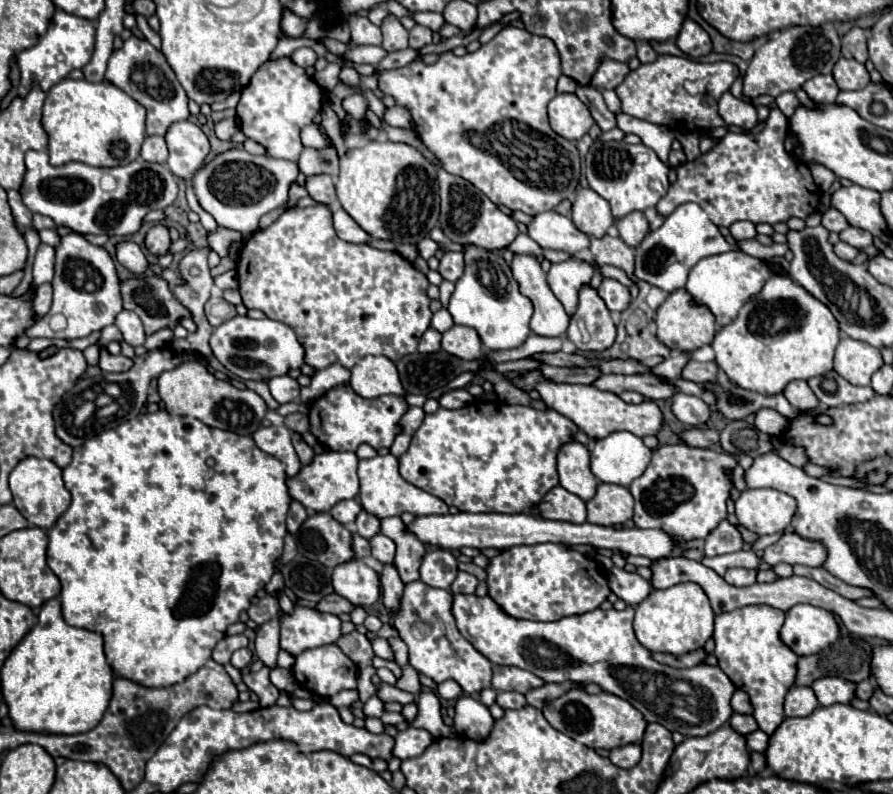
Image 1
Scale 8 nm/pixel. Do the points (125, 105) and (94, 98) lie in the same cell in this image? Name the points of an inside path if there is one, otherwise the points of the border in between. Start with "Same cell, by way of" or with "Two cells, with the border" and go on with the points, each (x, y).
Same cell, by way of (115, 104)

